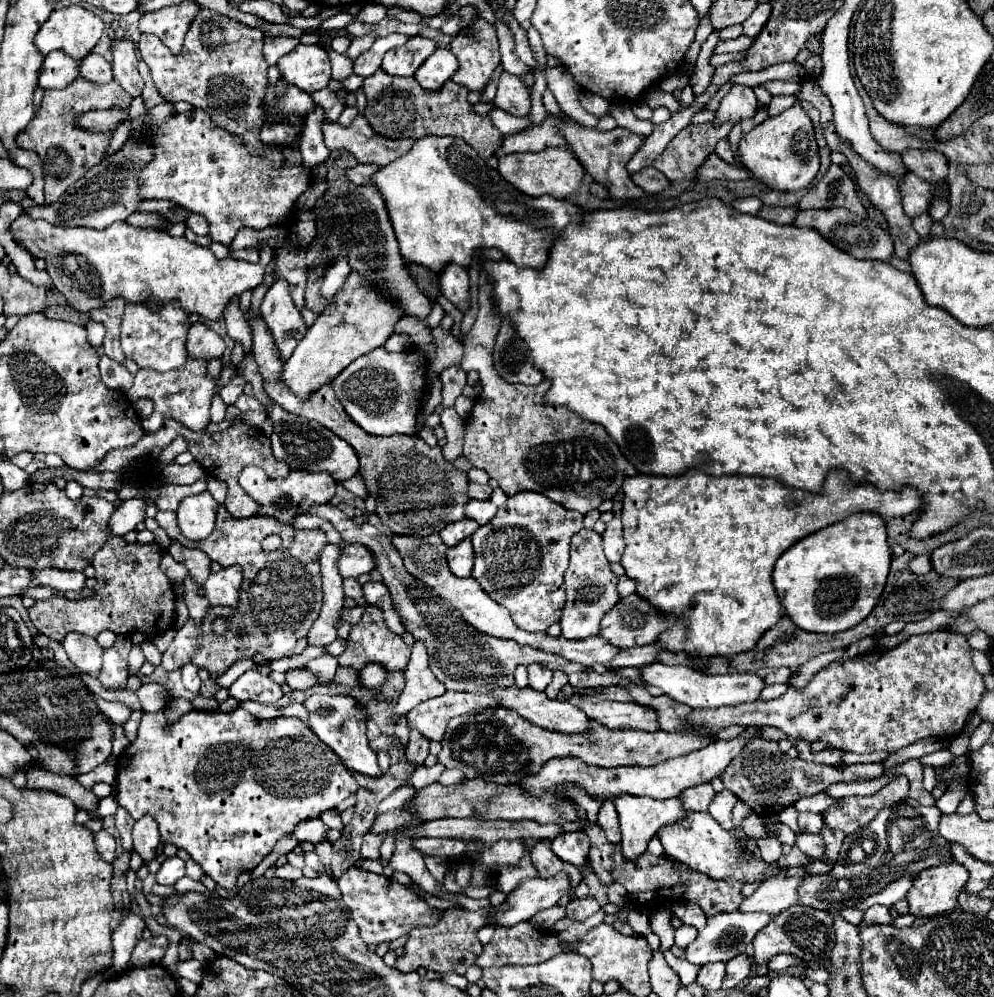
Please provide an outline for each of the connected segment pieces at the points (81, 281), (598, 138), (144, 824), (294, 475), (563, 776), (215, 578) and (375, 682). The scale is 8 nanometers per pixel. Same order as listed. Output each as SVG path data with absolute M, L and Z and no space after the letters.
M27 212L19 214L9 230L15 242L33 258L47 262L45 270L53 278L55 288L77 312L89 312L115 296L123 296L127 302L151 302L153 306L179 300L185 312L197 312L215 320L223 314L231 296L263 282L263 272L275 254L273 248L264 246L257 264L235 258L219 260L209 248L187 238L175 238L165 230L135 228L127 222L115 222L105 230L87 226L63 228L47 220L33 220Z
M571 120L571 124L563 124L563 136L567 136L571 150L575 152L575 156L583 164L585 172L589 172L597 182L601 182L613 198L641 198L643 196L643 190L631 182L631 178L625 170L625 164L645 144L645 136L633 134L631 130L619 128L619 126L611 132L599 132L595 128L575 126L573 120Z
M141 816L141 820L133 826L133 850L139 852L143 860L153 860L155 852L161 844L157 824L151 816Z
M243 468L243 472L239 474L239 484L241 488L255 498L261 504L261 512L263 516L275 516L277 520L291 524L295 514L303 514L303 508L309 508L311 504L323 504L329 502L335 494L335 480L327 474L327 472L303 472L303 470L291 470L287 478L267 478L263 476L263 472L259 468Z
M747 726L737 738L733 740L713 740L709 746L689 752L685 756L677 756L671 760L665 760L661 764L655 766L615 766L615 768L601 768L601 766L587 766L583 764L583 760L575 760L575 756L563 756L563 758L555 758L555 760L547 760L547 764L543 764L543 768L537 774L527 776L527 782L523 782L523 786L533 792L539 794L543 790L553 790L557 792L557 784L561 782L577 782L581 784L593 798L613 798L619 794L631 794L631 796L649 796L649 798L675 798L679 796L679 792L683 792L689 786L697 786L697 784L705 784L711 782L715 776L719 776L723 772L723 768L727 768L727 764L745 748L745 744L753 738L761 738L763 728L759 726Z
M227 566L221 568L217 574L211 574L203 584L203 596L209 600L209 604L223 604L223 606L235 606L239 600L239 588L241 588L241 568L239 566Z
M373 662L373 664L367 664L367 666L359 672L357 682L359 682L359 686L363 686L363 688L375 690L375 688L381 688L381 686L387 682L387 678L389 678L389 670L387 670L385 666Z

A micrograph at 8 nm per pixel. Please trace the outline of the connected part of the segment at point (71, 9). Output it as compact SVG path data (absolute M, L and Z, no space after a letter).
M73 4L67 8L59 8L49 16L49 20L41 26L41 30L35 36L35 46L43 56L47 56L53 50L61 50L73 60L81 60L93 50L93 46L101 38L101 32L103 32L103 20L93 12L89 12L87 8Z

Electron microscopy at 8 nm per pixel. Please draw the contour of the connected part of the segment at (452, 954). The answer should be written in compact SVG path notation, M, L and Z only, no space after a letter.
M451 908L447 910L445 920L441 920L441 924L433 926L433 928L415 928L413 932L409 932L407 944L405 944L405 956L397 960L397 968L401 972L411 972L417 970L419 966L425 966L427 970L433 972L457 972L457 974L465 974L465 970L475 964L477 956L482 953L483 945L477 938L477 930L481 926L485 926L491 918L487 918L485 912L469 912L469 910L461 910L461 908Z

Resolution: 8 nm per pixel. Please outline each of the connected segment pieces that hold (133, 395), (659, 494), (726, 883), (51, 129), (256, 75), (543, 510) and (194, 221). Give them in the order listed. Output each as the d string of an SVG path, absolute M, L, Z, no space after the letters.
M189 358L187 368L181 368L179 372L139 370L135 376L135 384L125 392L125 396L129 402L135 402L137 398L151 398L155 402L152 415L142 421L145 432L157 431L166 418L172 418L195 432L201 432L209 424L209 406L211 406L211 396L215 386L217 380L211 380L207 376L207 362Z
M687 468L683 474L679 476L651 476L651 474L637 474L637 476L627 476L623 482L623 510L621 510L621 518L623 518L623 526L625 526L625 554L623 554L623 568L627 572L629 578L637 580L637 592L639 596L647 598L651 604L655 604L659 610L663 612L671 612L677 616L677 624L673 630L667 630L659 636L659 642L663 644L665 650L669 652L687 652L693 656L723 656L723 654L735 654L735 652L743 652L747 648L755 646L755 640L759 640L759 634L763 634L767 628L775 626L781 612L781 604L779 598L775 594L773 582L771 582L771 572L773 572L773 564L775 560L795 542L799 542L801 538L829 526L835 522L845 520L849 514L857 514L857 512L865 512L869 506L869 512L877 512L883 518L895 518L895 516L907 516L911 512L917 512L923 508L923 494L913 488L913 486L905 486L901 490L887 490L881 492L877 486L873 484L865 484L865 482L857 482L853 484L849 480L847 470L841 472L841 468L829 470L825 482L823 482L823 490L819 494L811 494L799 488L791 488L785 486L783 482L775 480L775 478L761 478L761 476L709 476L703 474L695 468Z
M587 818L583 820L583 832L589 838L589 862L593 872L597 874L599 882L603 886L611 886L611 884L623 884L633 906L649 912L655 908L663 908L667 904L675 904L675 902L689 902L689 904L697 904L707 918L713 918L721 912L735 912L739 910L741 902L743 902L743 882L733 882L733 880L713 880L707 874L701 874L693 868L689 868L683 862L677 862L673 858L667 856L653 856L649 852L641 854L635 860L627 860L621 852L621 844L611 844L603 830L589 822Z
M75 78L67 88L63 90L47 90L43 96L43 102L49 102L49 108L41 106L39 112L33 116L33 120L27 124L23 132L17 134L15 142L23 150L33 150L39 154L39 158L49 164L49 168L43 168L45 174L45 200L47 204L61 198L61 194L75 182L87 168L99 164L103 158L107 146L111 144L113 130L109 132L89 132L83 130L75 120L83 116L85 112L99 108L99 110L129 110L131 96L123 92L123 88L111 80L109 84L95 84L85 78Z
M201 10L193 20L179 54L173 54L159 38L146 33L141 35L137 50L151 68L155 88L167 102L175 104L183 100L205 110L221 128L239 134L249 152L265 154L267 148L259 140L259 132L251 128L251 124L259 120L263 84L267 84L269 64L263 58L263 42L265 36L261 30L249 28L219 12Z
M519 492L509 496L505 506L497 510L495 518L479 526L471 540L475 548L475 566L473 578L479 580L481 588L501 606L511 612L513 622L527 630L527 632L545 632L551 624L555 624L561 616L565 588L563 588L563 574L569 564L569 540L575 532L583 528L583 514L575 510L567 510L543 494L537 492Z
M189 214L189 218L185 220L185 224L187 224L187 228L191 228L193 232L195 231L207 231L206 234L209 233L209 225L203 216L198 214Z

